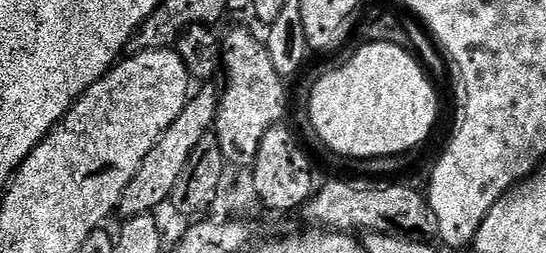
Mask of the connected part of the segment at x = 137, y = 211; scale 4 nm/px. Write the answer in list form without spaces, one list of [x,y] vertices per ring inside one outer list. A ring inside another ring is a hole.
[[[212,86],[201,88],[204,88],[201,92],[193,91],[189,95],[182,114],[174,118],[174,122],[165,130],[164,136],[156,143],[154,150],[150,150],[142,166],[138,166],[138,174],[130,178],[130,186],[122,190],[118,209],[119,215],[122,214],[121,217],[146,216],[155,213],[157,211],[155,208],[160,208],[163,204],[165,207],[171,201],[174,186],[178,183],[178,177],[186,166],[186,158],[190,158],[194,146],[198,146],[198,142],[202,142],[202,138],[213,131],[216,122],[220,92],[212,89]]]

